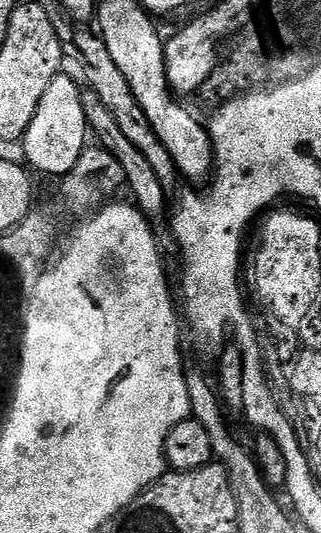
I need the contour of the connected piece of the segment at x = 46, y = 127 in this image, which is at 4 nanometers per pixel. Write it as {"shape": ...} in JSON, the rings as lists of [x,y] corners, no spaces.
{"shape":[[[67,74],[56,76],[54,82],[46,86],[46,94],[42,94],[42,102],[38,102],[38,114],[34,114],[34,122],[30,122],[30,130],[26,130],[22,141],[23,159],[33,169],[36,167],[48,176],[63,178],[83,154],[90,140],[90,129],[82,110],[81,91],[81,85],[76,85]]]}

